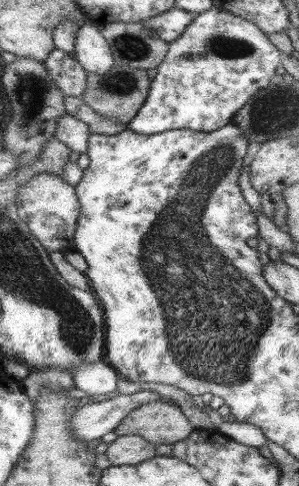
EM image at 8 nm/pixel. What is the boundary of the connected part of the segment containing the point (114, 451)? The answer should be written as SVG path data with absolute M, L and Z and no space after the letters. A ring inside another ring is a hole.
M124 435L108 444L104 455L111 463L111 466L121 464L136 465L156 456L154 447L155 445L147 443L141 436Z

